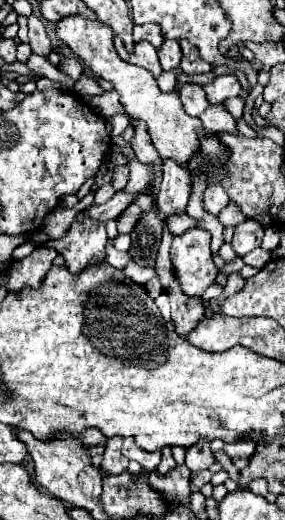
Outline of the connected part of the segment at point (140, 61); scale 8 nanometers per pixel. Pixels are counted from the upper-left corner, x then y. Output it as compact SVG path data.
M118 36L114 38L114 44L116 44L118 56L120 56L124 62L146 68L148 72L152 72L154 78L158 78L158 76L162 74L162 66L160 66L160 62L158 62L156 48L152 48L148 42L138 42L138 44L134 46L134 52L132 52L132 54L126 54L126 50L124 50L124 46L122 46L122 42L120 42Z

